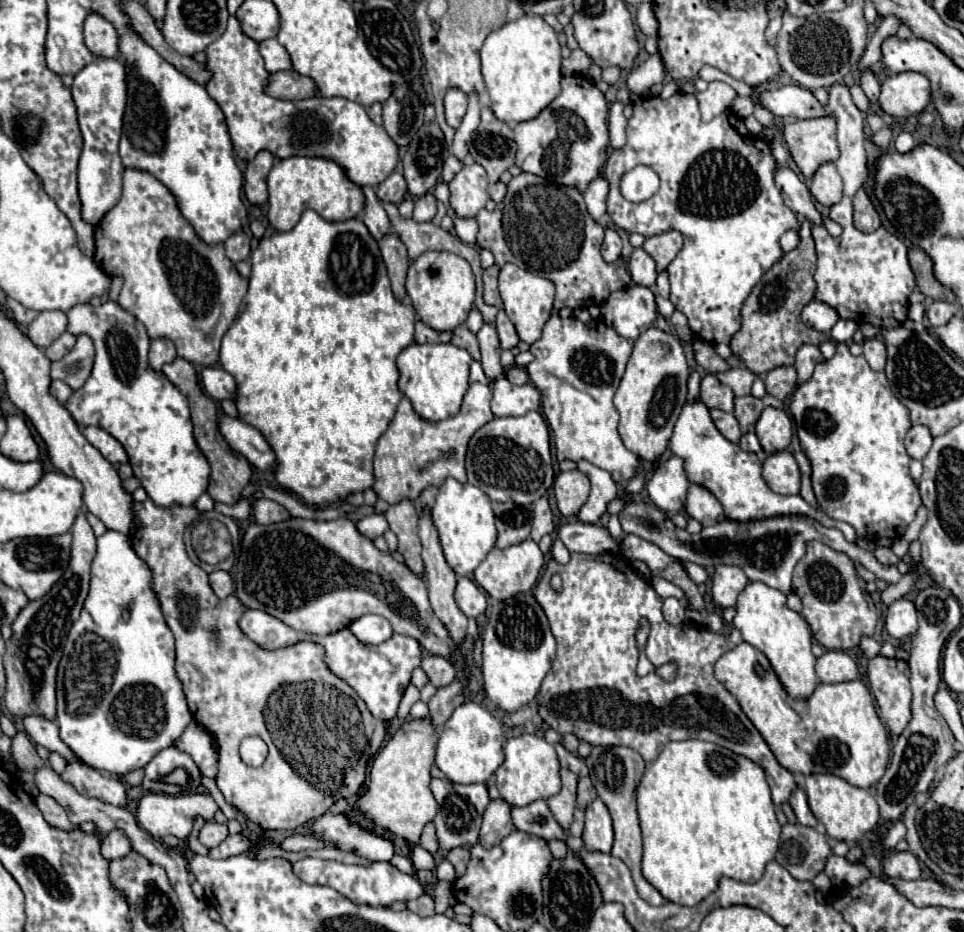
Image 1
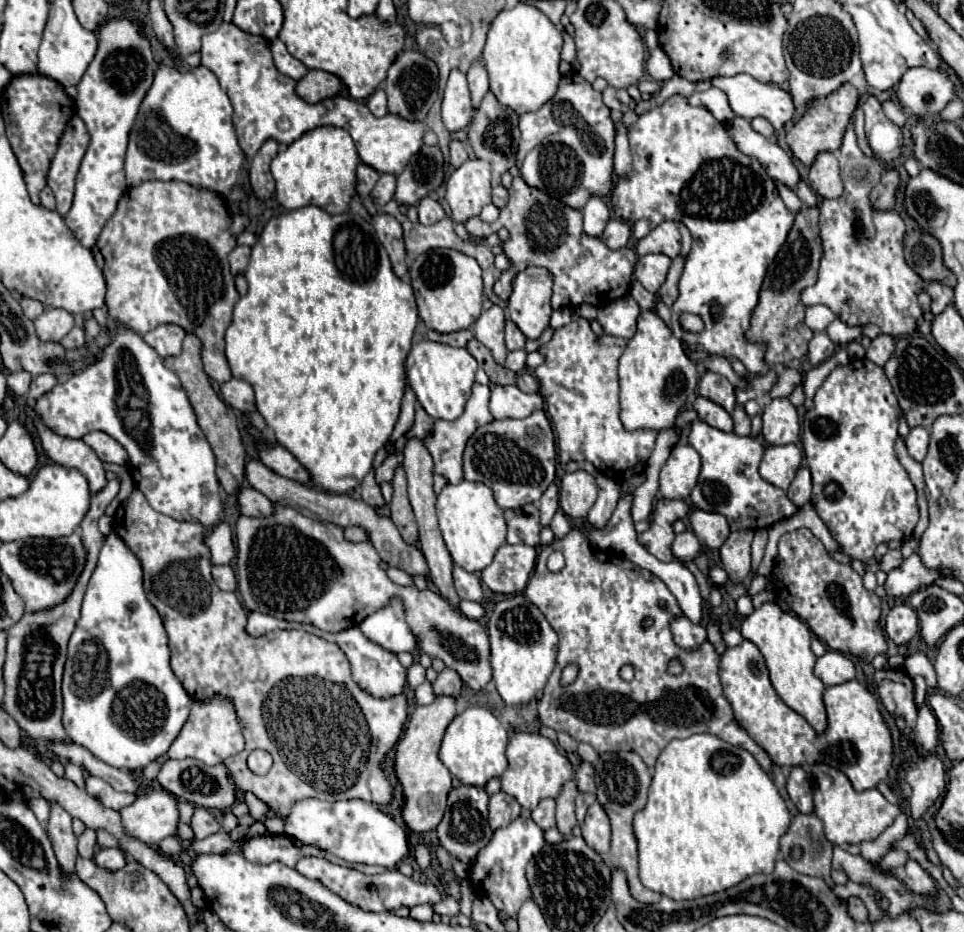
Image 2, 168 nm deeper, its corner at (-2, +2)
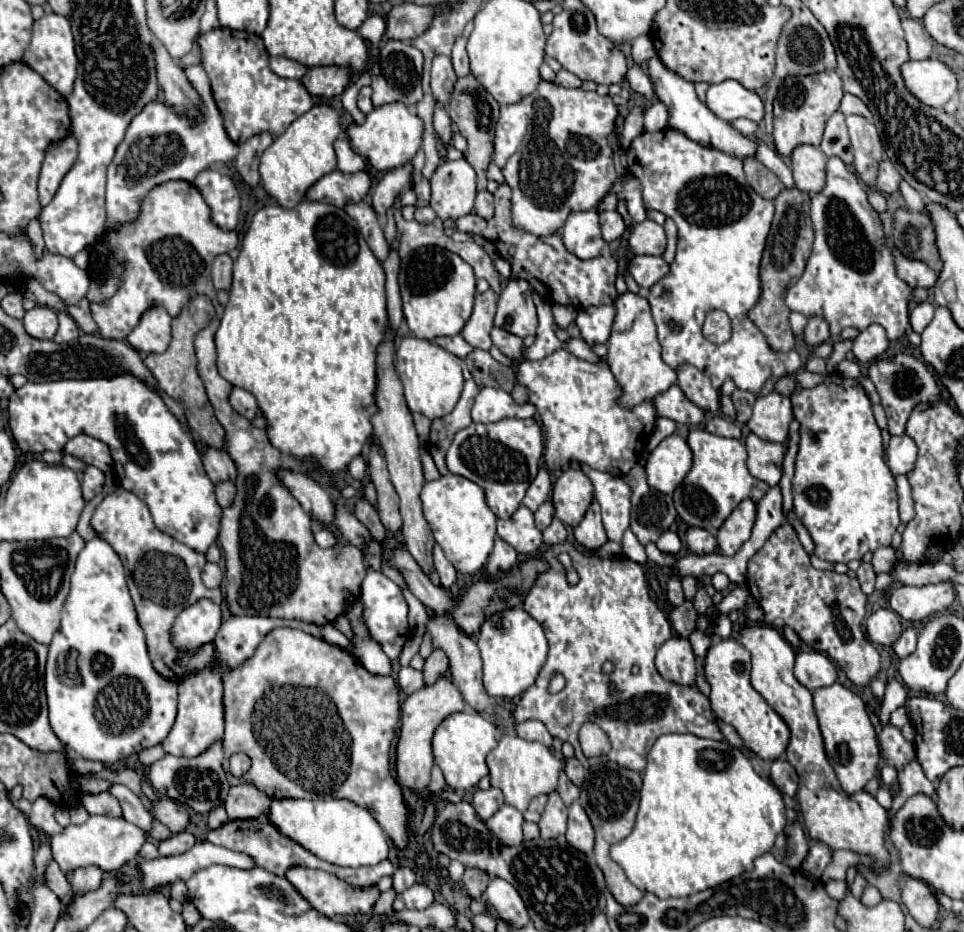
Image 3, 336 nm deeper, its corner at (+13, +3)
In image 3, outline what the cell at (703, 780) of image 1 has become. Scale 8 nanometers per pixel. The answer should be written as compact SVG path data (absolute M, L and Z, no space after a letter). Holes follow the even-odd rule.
M664 734L648 752L648 766L642 780L636 826L628 838L612 846L610 854L636 888L652 892L658 898L690 896L740 876L740 872L754 868L756 856L770 852L776 834L786 826L786 806L780 790L754 770L750 758L740 748L730 746L726 740L716 742L692 734Z

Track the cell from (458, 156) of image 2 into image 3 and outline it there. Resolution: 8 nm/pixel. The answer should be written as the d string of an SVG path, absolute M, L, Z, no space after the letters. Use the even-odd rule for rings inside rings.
M436 102L436 108L434 108L434 130L440 136L440 140L448 146L452 140L452 120L448 116L446 106L440 102Z

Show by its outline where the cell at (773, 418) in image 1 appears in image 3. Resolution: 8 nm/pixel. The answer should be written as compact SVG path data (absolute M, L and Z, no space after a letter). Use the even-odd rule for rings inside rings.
M770 392L766 396L758 396L752 408L752 418L748 420L748 428L770 442L786 442L788 426L794 420L792 402L788 396L778 392Z

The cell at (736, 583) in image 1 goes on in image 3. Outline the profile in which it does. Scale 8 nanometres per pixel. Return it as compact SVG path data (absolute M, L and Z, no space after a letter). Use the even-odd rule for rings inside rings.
M742 500L716 534L720 552L726 556L736 554L736 550L750 538L754 520L756 520L756 504L752 500Z

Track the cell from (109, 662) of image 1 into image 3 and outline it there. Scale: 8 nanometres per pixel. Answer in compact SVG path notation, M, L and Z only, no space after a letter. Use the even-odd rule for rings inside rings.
M94 536L92 540L86 542L86 546L82 548L80 556L78 556L78 562L76 562L76 570L72 574L72 586L70 586L70 594L64 602L64 608L62 608L62 626L60 630L54 634L54 640L50 642L48 646L48 662L46 662L46 698L48 698L48 708L50 708L50 726L54 730L54 734L60 738L60 742L70 750L74 752L76 756L82 756L86 760L98 760L106 766L112 766L116 762L122 762L126 760L130 754L134 752L140 752L144 748L152 748L156 744L160 744L174 720L176 720L176 700L178 700L178 692L176 692L176 682L174 680L168 680L164 676L160 676L160 672L154 670L150 658L148 658L148 650L146 650L146 638L144 638L144 632L138 624L138 618L136 618L136 610L134 610L134 604L132 604L132 598L130 598L130 592L128 592L128 586L126 586L126 576L124 576L124 566L120 562L120 558L116 556L116 552L112 550L112 546Z

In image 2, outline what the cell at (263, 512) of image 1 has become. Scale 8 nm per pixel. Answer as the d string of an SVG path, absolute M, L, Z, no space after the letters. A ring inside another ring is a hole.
M251 487L241 489L237 497L239 497L239 507L241 507L243 515L267 517L267 515L271 515L275 511L273 503L263 493L259 493L257 489L251 489Z

